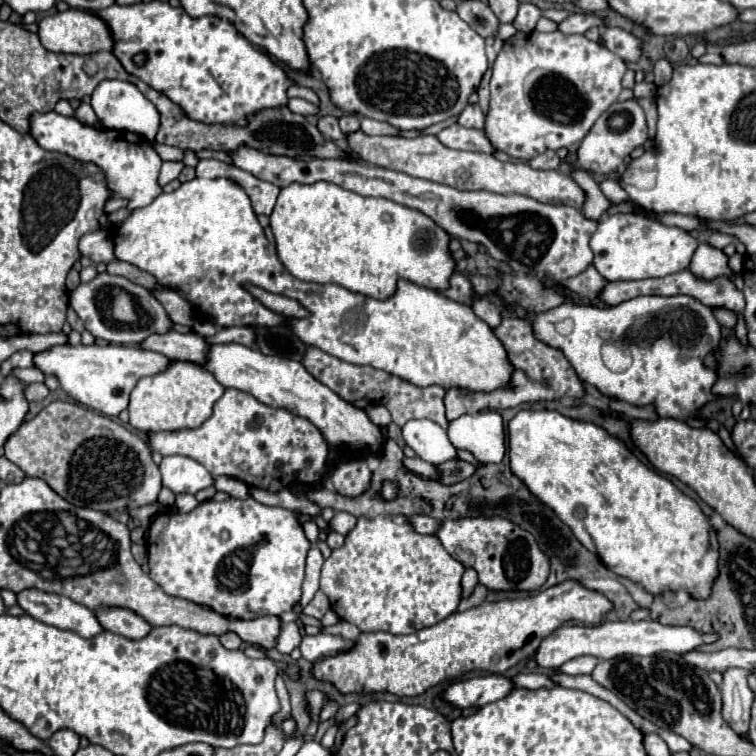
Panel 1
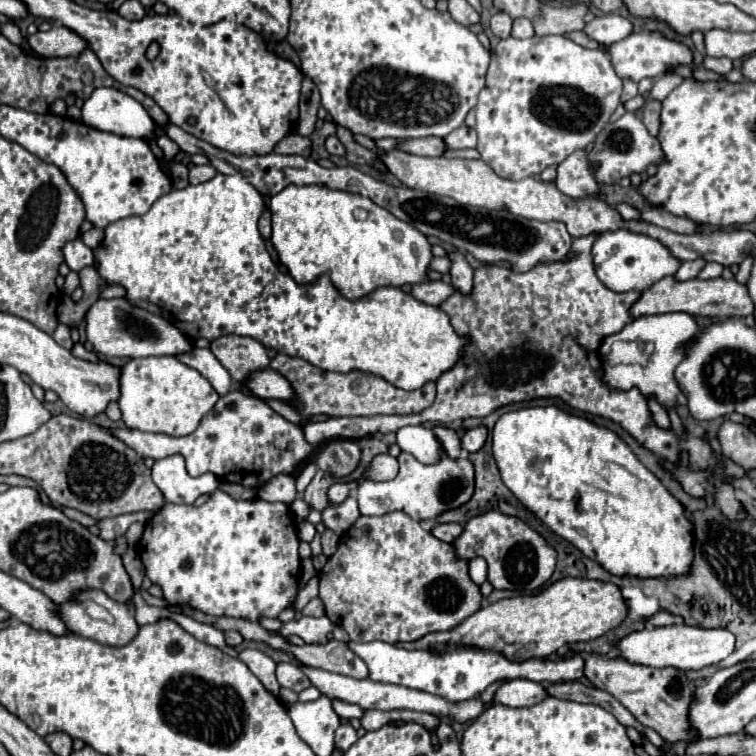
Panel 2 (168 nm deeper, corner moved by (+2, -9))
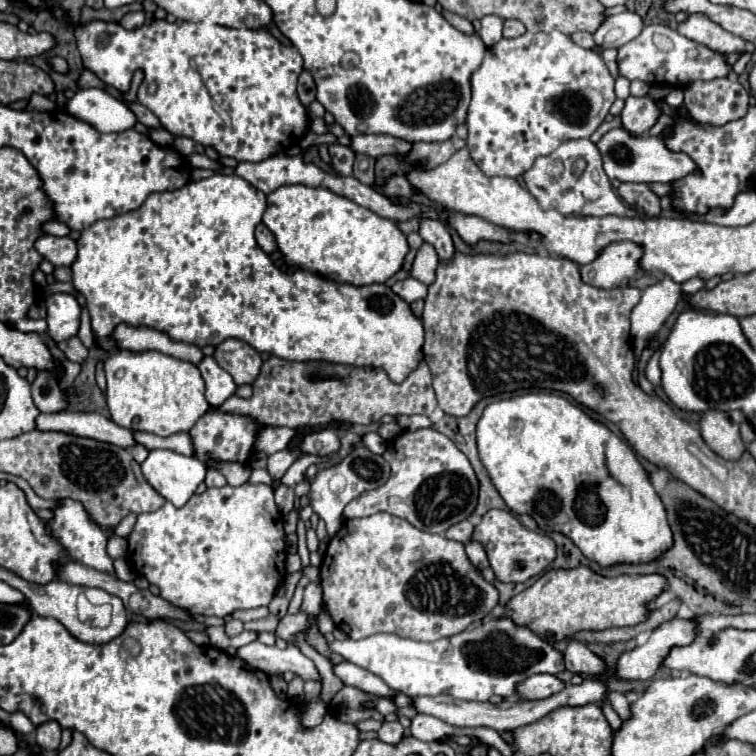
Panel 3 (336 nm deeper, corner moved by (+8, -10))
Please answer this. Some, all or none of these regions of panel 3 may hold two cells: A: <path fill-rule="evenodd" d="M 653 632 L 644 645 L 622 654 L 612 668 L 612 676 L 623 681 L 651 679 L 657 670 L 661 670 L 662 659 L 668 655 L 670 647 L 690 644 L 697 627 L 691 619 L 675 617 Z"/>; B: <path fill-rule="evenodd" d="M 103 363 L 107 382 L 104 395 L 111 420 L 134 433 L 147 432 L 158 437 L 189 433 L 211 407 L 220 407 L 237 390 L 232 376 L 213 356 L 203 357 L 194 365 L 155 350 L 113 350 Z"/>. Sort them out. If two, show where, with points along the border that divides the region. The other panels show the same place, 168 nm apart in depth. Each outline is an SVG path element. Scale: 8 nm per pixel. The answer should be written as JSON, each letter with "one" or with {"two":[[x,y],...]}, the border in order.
{"A":"one","B":{"two":[[197,365],[204,383],[204,397],[210,407]]}}

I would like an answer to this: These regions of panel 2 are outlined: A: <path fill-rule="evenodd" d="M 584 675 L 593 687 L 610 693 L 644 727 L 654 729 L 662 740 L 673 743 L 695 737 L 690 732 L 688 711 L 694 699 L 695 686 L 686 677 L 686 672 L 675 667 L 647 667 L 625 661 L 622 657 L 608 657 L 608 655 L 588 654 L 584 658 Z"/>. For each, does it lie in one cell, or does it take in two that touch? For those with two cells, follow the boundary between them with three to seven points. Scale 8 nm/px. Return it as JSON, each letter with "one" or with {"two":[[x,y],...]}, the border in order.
{"A":"one"}

